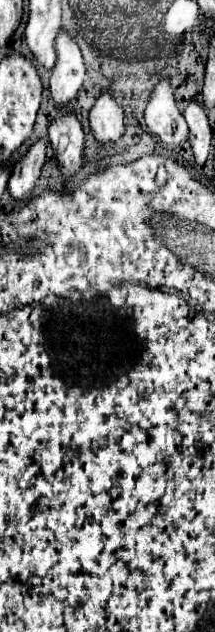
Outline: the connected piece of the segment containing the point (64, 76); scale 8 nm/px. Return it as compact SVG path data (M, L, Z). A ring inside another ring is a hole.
M61 31L61 35L57 37L55 49L57 49L57 63L51 71L49 91L55 105L65 107L77 101L79 97L81 85L85 81L85 65L77 43L65 31Z

